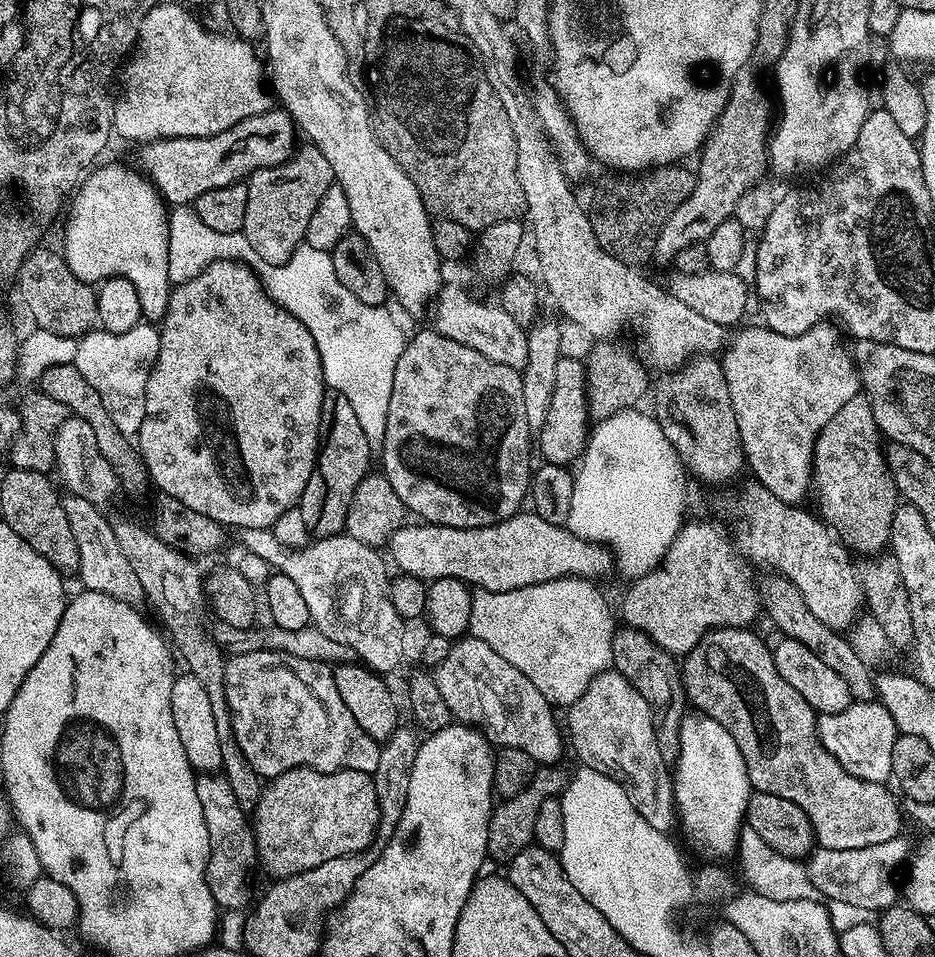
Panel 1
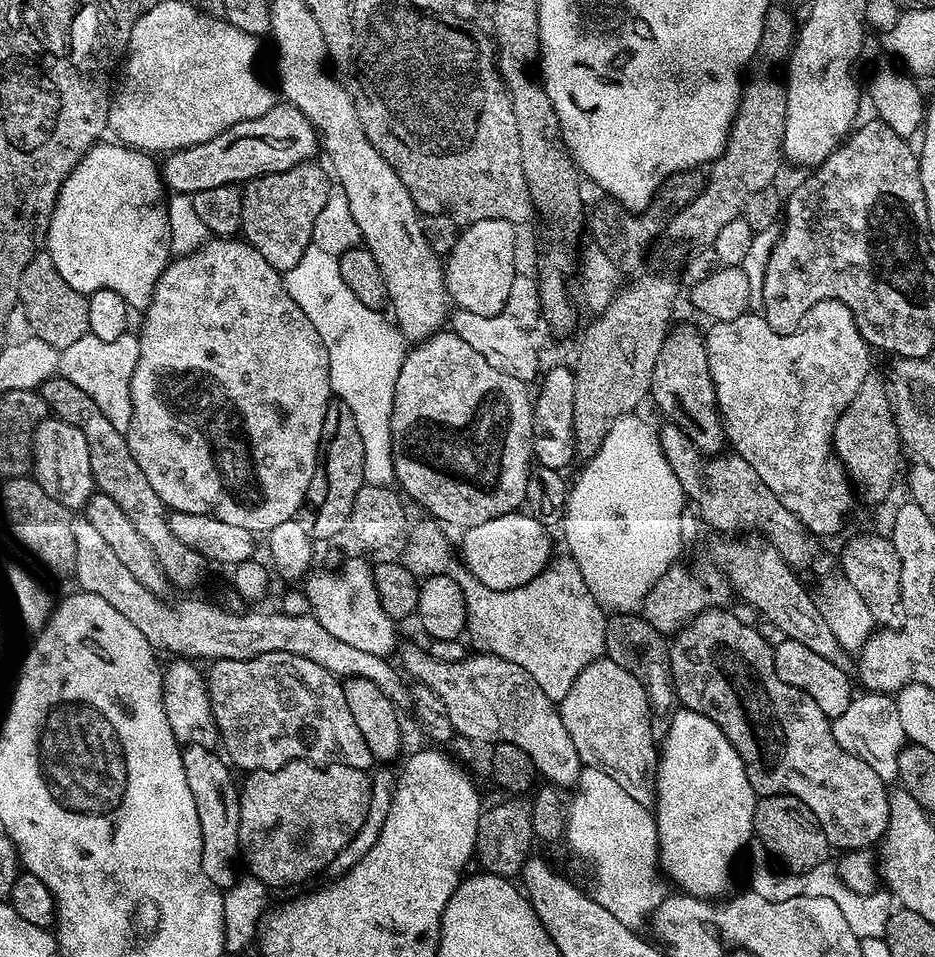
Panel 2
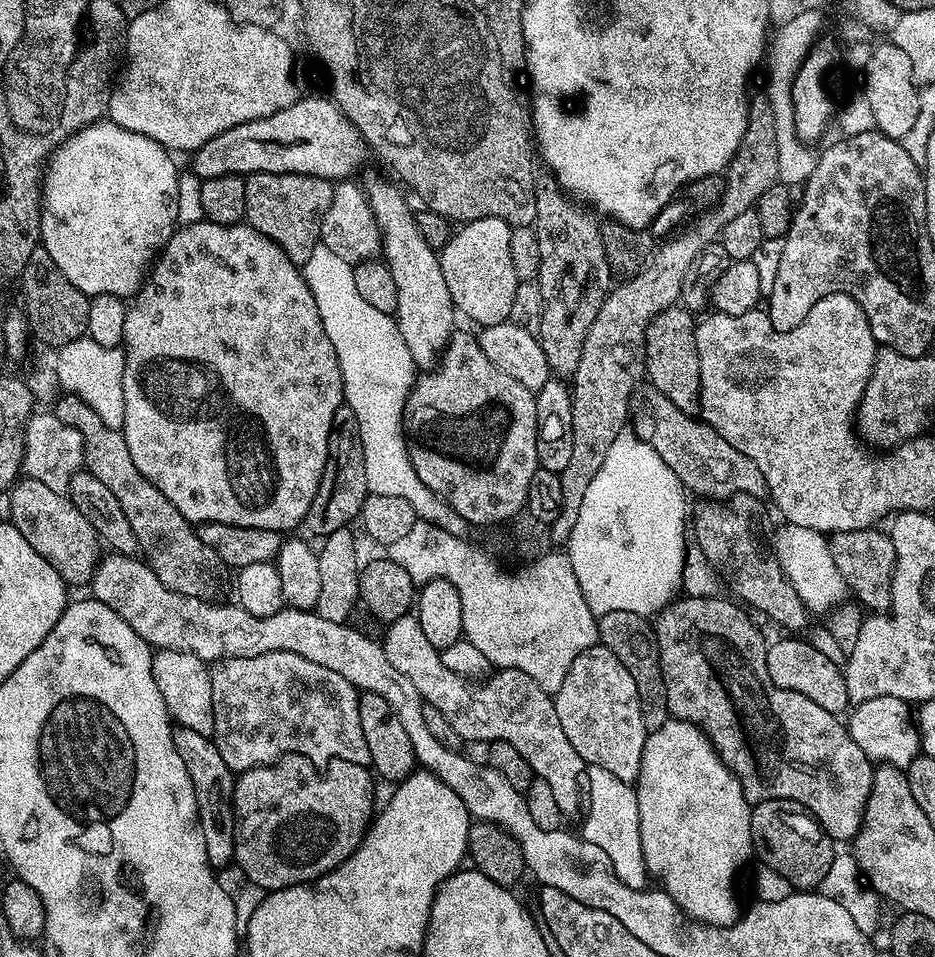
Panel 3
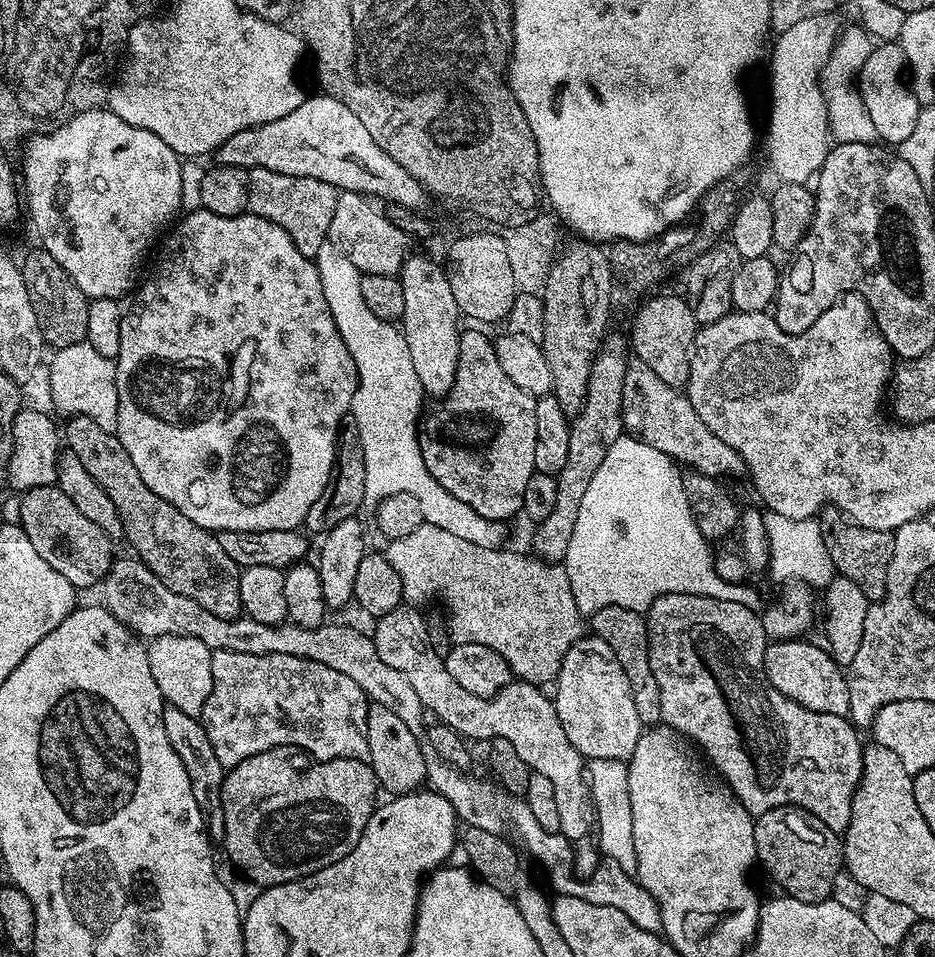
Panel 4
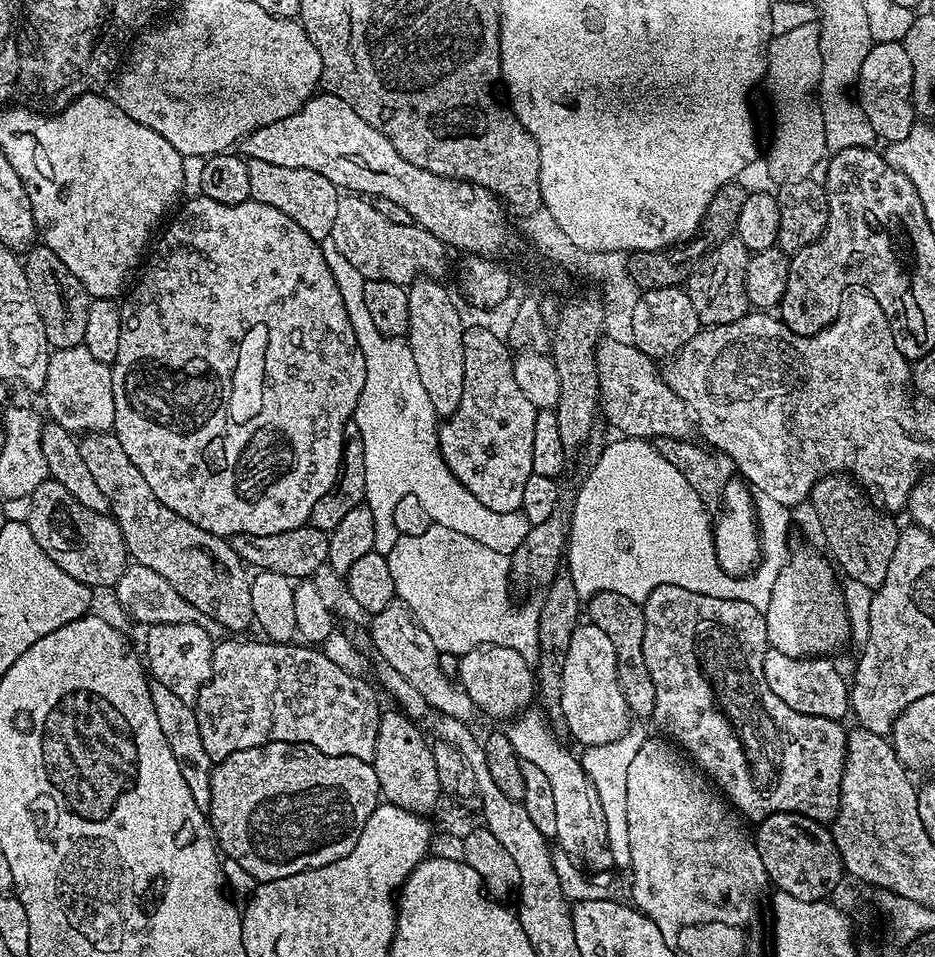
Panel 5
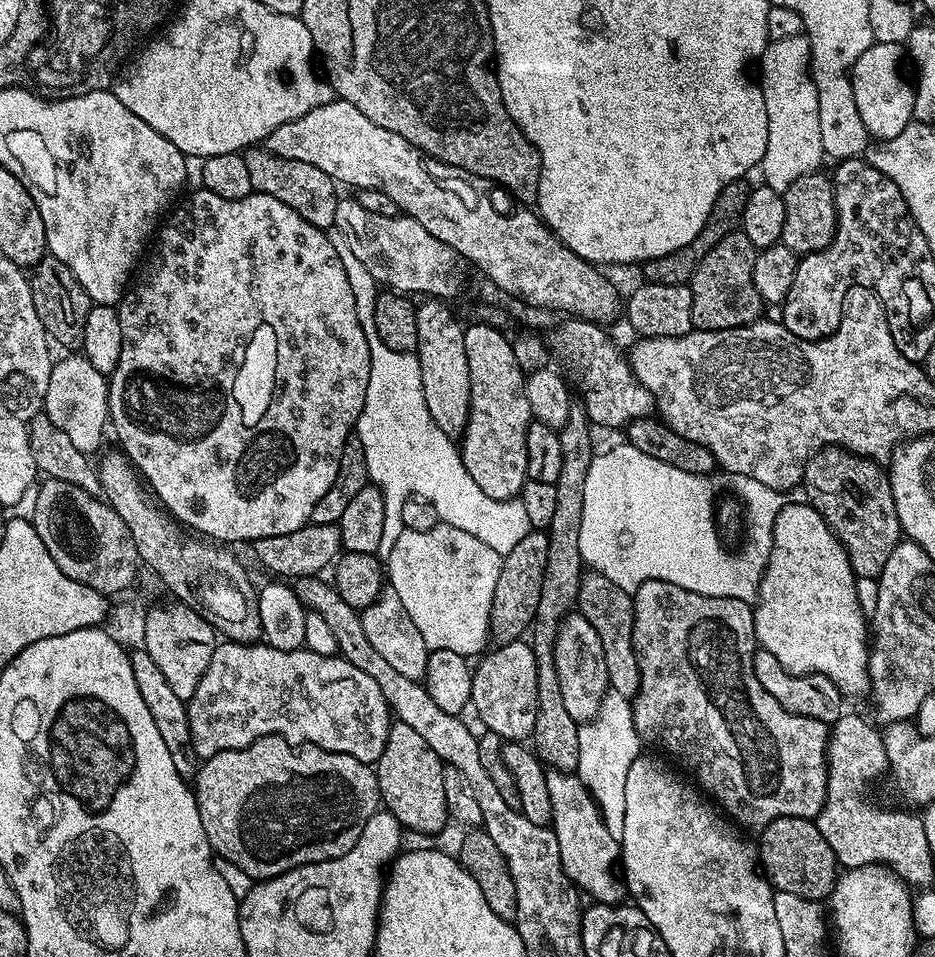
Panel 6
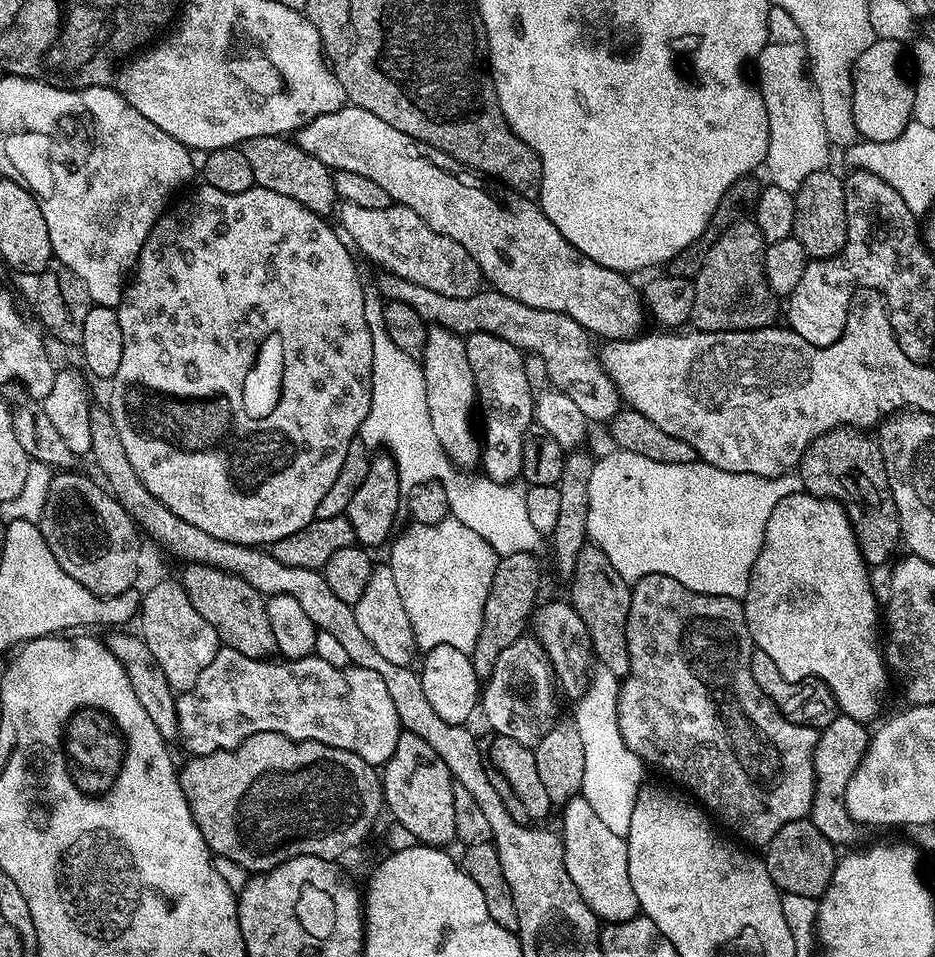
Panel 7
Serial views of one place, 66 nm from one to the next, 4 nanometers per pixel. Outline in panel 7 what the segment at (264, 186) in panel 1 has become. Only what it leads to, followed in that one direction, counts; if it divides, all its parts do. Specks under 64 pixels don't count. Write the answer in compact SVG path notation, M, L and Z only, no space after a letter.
M284 136L250 138L244 141L242 147L246 159L250 161L250 170L254 173L255 187L286 194L286 198L294 198L294 202L302 202L302 206L306 206L319 216L328 218L331 217L331 212L333 215L338 204L333 169L318 162L318 158L314 158Z

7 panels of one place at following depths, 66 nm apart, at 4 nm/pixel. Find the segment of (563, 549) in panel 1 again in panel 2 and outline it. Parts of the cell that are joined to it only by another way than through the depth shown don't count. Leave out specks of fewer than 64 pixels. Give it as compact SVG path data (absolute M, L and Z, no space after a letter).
M517 510L510 514L502 514L502 518L490 518L490 522L482 522L482 526L474 526L473 528L463 529L462 535L464 536L460 540L460 548L458 544L458 552L462 557L462 563L468 572L474 574L482 586L490 586L490 590L514 590L518 586L526 586L526 582L530 582L538 574L542 574L542 570L548 567L550 561L553 559L554 551L552 552L552 540L548 537L549 529L542 522L535 520L531 514L524 510Z

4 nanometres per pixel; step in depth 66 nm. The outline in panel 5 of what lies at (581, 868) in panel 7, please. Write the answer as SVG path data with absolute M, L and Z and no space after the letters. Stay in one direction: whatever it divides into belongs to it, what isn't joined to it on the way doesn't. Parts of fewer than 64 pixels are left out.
M525 710L509 723L506 731L514 750L525 764L538 766L546 779L550 781L550 790L554 790L554 811L558 813L558 830L555 843L569 856L580 856L592 867L592 870L608 870L613 867L612 856L608 853L606 838L606 814L602 814L602 802L598 802L598 790L594 790L592 781L584 772L579 755L576 756L564 744L552 737L553 729L543 711Z

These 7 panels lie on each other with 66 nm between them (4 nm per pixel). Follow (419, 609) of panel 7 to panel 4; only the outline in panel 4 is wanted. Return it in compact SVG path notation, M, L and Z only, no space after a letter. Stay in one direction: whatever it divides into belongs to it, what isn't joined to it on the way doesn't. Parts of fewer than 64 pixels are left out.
M423 523L418 530L396 536L387 545L386 555L402 580L404 600L409 605L424 606L435 596L444 599L452 644L478 643L490 647L508 662L513 677L527 684L548 686L556 680L564 655L577 639L585 635L586 620L580 617L580 604L572 593L569 569L563 563L548 563L535 555L523 556L520 552L507 552L506 549L504 546L474 546L474 542L465 542L463 538L442 530L442 526Z

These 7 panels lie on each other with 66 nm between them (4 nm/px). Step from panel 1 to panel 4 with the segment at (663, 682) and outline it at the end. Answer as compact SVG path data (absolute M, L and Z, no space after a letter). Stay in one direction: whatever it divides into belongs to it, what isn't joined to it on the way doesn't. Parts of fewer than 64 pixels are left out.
M608 602L605 608L600 608L590 616L590 628L595 635L608 643L625 670L630 692L633 694L638 718L644 726L655 726L661 723L662 694L658 690L658 678L654 667L654 654L648 641L648 622L632 608L627 608L624 602Z

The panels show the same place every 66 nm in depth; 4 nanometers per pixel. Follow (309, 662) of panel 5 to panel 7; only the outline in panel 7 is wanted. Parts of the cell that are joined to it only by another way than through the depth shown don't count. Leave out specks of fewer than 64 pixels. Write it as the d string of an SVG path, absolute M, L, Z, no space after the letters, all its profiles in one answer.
M221 647L214 662L202 670L198 682L176 698L180 740L188 754L205 756L236 748L254 734L277 732L291 740L313 740L326 746L338 746L358 754L367 764L382 766L394 754L402 731L398 710L386 690L386 682L374 670L351 666L336 669L315 654L287 660L285 658L257 658L238 654L238 650Z

